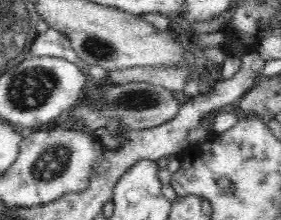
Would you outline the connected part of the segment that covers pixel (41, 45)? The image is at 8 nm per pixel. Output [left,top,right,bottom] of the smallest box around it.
[30,28,89,75]

